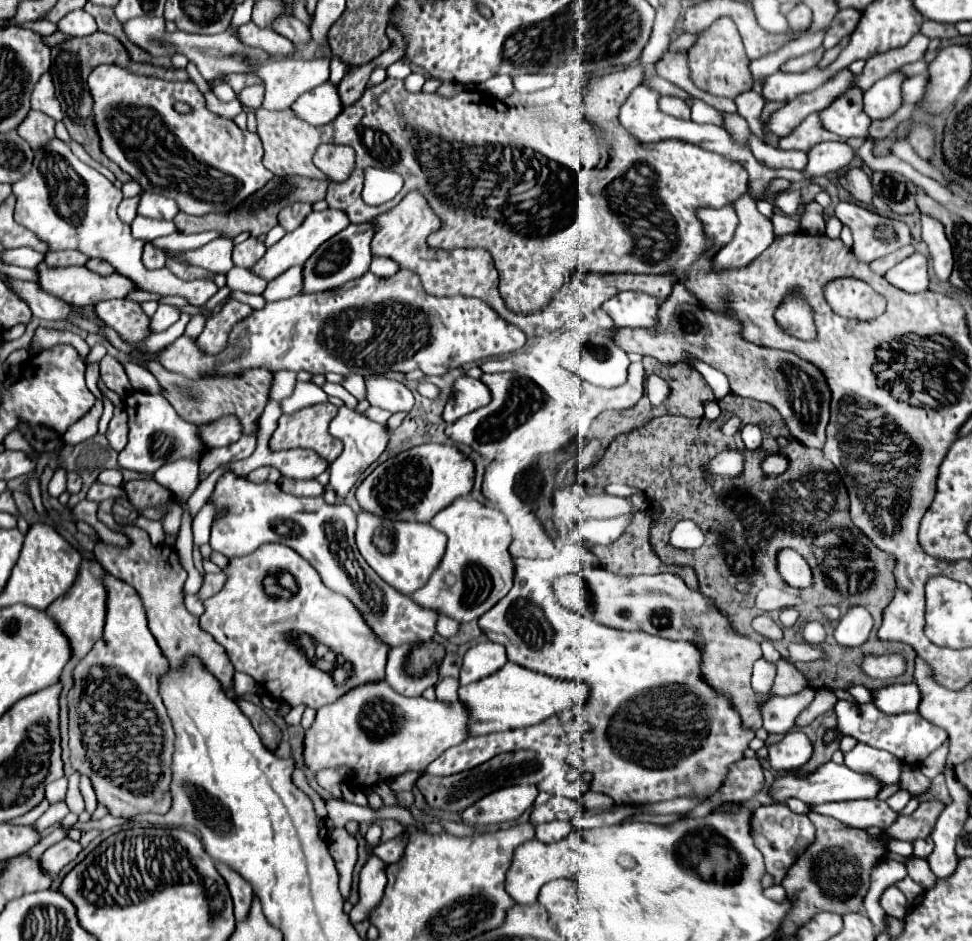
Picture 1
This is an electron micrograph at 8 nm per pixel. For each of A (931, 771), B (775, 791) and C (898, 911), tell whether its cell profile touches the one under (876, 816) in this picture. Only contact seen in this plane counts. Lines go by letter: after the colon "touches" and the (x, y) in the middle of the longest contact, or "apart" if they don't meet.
A: apart
B: touches (843, 800)
C: apart

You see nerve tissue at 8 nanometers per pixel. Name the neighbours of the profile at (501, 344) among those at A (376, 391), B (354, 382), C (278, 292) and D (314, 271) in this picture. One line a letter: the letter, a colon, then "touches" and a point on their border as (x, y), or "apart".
A: touches (373, 375)
B: touches (356, 374)
C: touches (284, 298)
D: touches (336, 286)

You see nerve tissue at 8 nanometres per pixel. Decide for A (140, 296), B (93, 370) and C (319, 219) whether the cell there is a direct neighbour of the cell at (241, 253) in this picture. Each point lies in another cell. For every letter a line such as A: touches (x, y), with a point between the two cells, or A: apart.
A: apart
B: apart
C: touches (259, 259)

